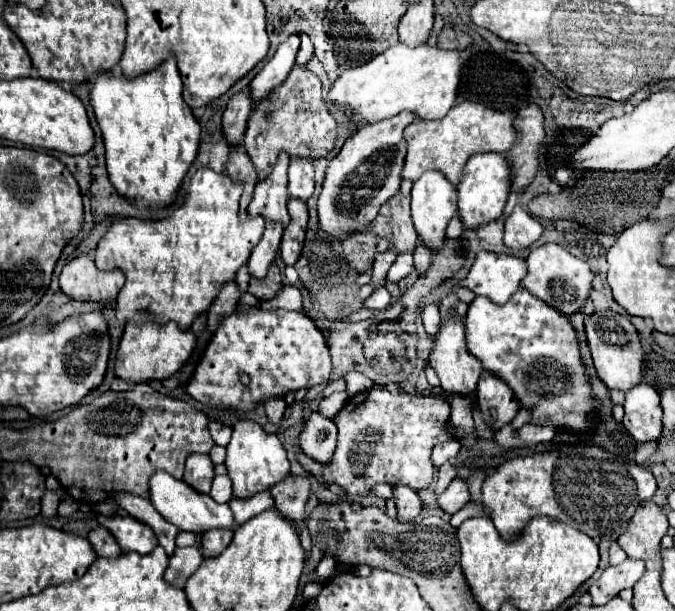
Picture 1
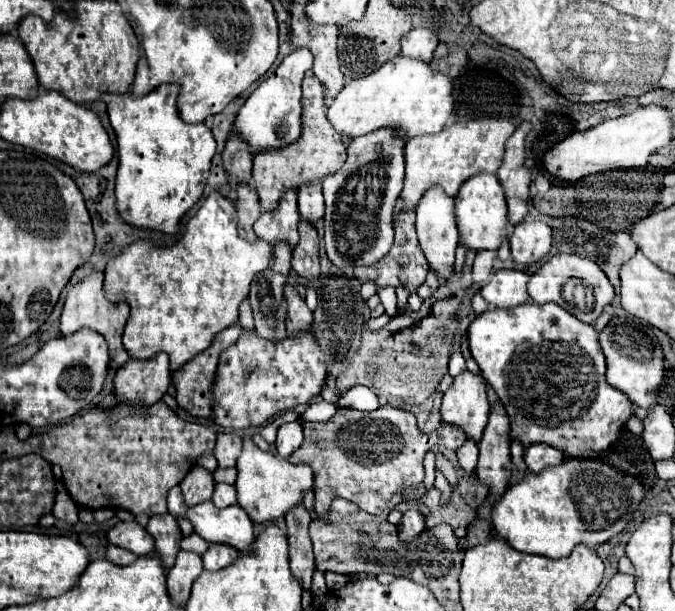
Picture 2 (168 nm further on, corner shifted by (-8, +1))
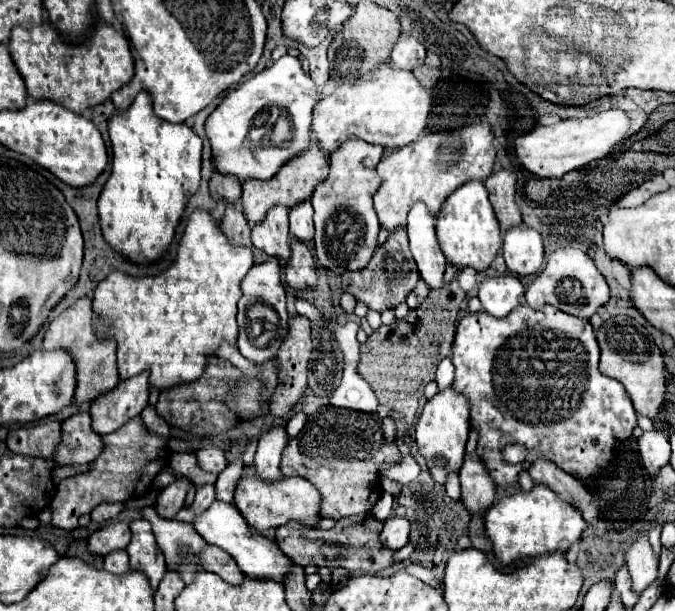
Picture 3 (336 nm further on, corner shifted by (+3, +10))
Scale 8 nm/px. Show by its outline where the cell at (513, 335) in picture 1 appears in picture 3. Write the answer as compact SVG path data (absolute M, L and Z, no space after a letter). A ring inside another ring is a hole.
M520 304L520 308L516 308L514 312L510 312L510 316L506 318L494 318L486 312L476 312L476 314L468 314L464 316L460 322L458 322L458 330L456 330L456 338L454 338L454 346L452 346L452 364L456 368L456 376L454 376L454 390L458 394L464 394L468 398L468 406L470 406L470 424L472 428L476 428L478 432L478 446L476 446L476 452L482 460L486 460L484 464L488 464L488 474L492 476L494 484L496 486L514 486L518 484L518 474L522 470L528 470L532 466L534 460L538 458L546 458L546 460L552 460L558 468L562 468L564 472L568 474L574 474L576 478L580 480L586 480L586 478L592 478L600 472L612 472L612 460L614 460L614 444L616 442L622 442L626 438L632 436L632 430L638 426L638 414L632 406L632 400L626 392L626 388L614 380L614 378L608 378L608 376L602 376L600 370L598 370L598 356L600 356L600 348L598 348L598 342L596 342L596 336L594 336L594 330L592 330L592 324L584 318L576 318L576 316L570 316L566 312L558 312L556 308L552 306L544 306L542 310L532 310L528 304ZM510 442L520 442L528 448L528 456L522 464L508 464L502 460L502 448Z

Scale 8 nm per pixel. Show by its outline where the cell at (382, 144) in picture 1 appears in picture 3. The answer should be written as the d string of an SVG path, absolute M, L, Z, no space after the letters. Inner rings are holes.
M358 138L346 140L330 156L330 176L312 194L314 228L316 228L316 258L320 266L334 274L348 270L360 270L368 264L376 250L376 238L380 232L378 216L372 206L372 196L380 186L376 166L382 158L382 148Z

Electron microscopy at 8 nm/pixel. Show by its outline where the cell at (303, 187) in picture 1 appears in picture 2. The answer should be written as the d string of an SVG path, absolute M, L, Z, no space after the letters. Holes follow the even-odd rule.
M303 185L299 189L299 213L303 219L315 223L323 217L325 211L325 201L323 201L323 191L321 185Z

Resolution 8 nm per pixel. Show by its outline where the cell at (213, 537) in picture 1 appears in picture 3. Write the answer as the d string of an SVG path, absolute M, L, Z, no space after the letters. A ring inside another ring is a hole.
M206 546L206 550L200 554L200 558L202 558L204 570L218 574L224 582L228 582L232 586L238 586L244 582L244 574L236 566L234 558L230 554L226 554L224 550L220 550L216 546Z

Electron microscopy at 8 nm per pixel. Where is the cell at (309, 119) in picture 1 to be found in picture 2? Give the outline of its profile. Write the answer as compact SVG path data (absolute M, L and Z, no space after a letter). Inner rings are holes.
M317 77L303 79L303 133L299 141L285 145L283 149L265 149L253 153L253 179L251 185L259 193L263 209L275 209L281 193L289 187L299 187L303 183L321 181L325 175L331 175L347 159L347 149L343 145L341 133L335 133L333 125L327 121L325 105L325 87Z

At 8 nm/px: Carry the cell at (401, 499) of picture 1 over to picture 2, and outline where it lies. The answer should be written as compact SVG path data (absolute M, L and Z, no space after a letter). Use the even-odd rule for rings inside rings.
M407 509L399 521L399 537L403 541L415 539L425 529L425 519L417 509Z

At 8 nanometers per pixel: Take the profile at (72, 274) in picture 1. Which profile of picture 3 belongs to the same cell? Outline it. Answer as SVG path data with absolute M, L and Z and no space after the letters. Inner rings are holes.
M80 298L72 308L68 308L58 320L54 320L44 336L44 350L52 348L68 348L76 358L76 392L74 402L92 402L102 394L108 394L118 384L118 370L116 370L116 344L114 340L98 342L92 328L92 304L88 298Z

